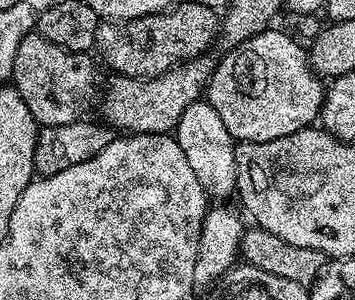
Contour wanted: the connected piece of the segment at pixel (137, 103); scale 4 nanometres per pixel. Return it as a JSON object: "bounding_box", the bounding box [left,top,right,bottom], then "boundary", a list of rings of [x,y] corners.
{"bounding_box":[102,54,216,135],"boundary":[[[210,54],[180,63],[164,75],[152,79],[134,79],[128,75],[112,74],[107,83],[107,92],[102,92],[103,115],[112,128],[136,135],[166,135],[174,132],[181,121],[181,113],[189,109],[204,94],[215,72],[216,60]]]}

